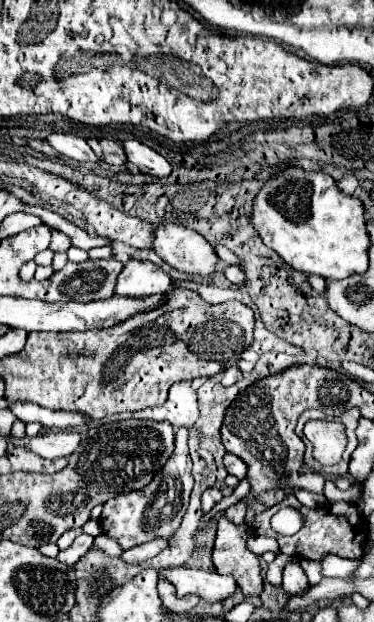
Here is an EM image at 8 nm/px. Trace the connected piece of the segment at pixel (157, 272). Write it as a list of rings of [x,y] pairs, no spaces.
[[[130,260],[118,276],[116,294],[120,296],[150,296],[150,294],[166,294],[170,290],[170,276],[152,262]]]

